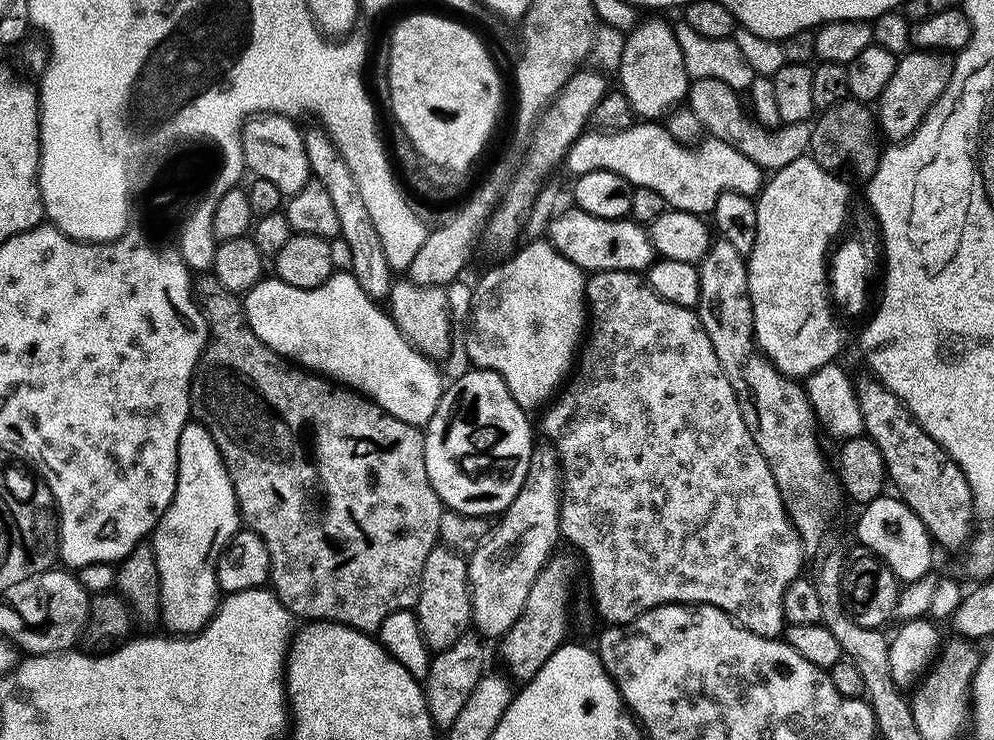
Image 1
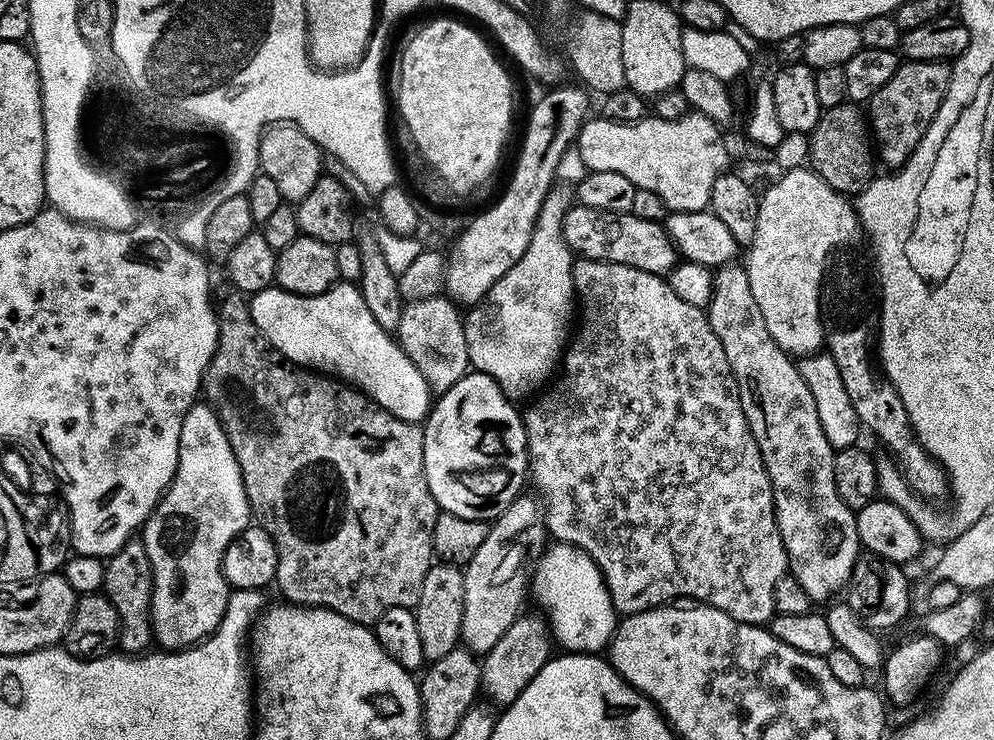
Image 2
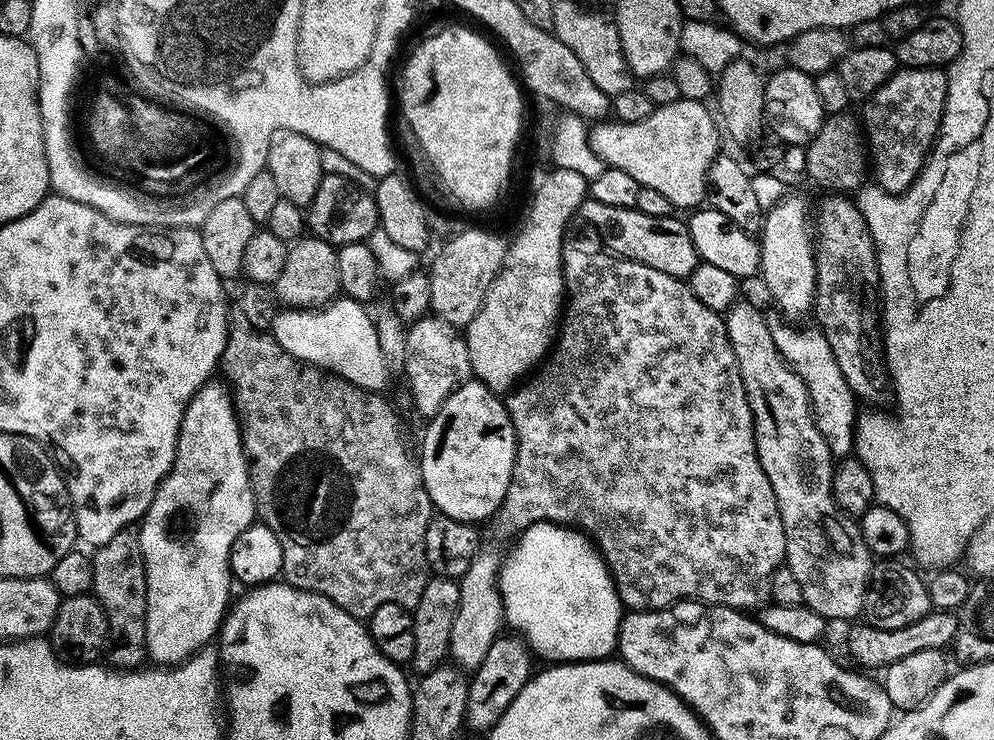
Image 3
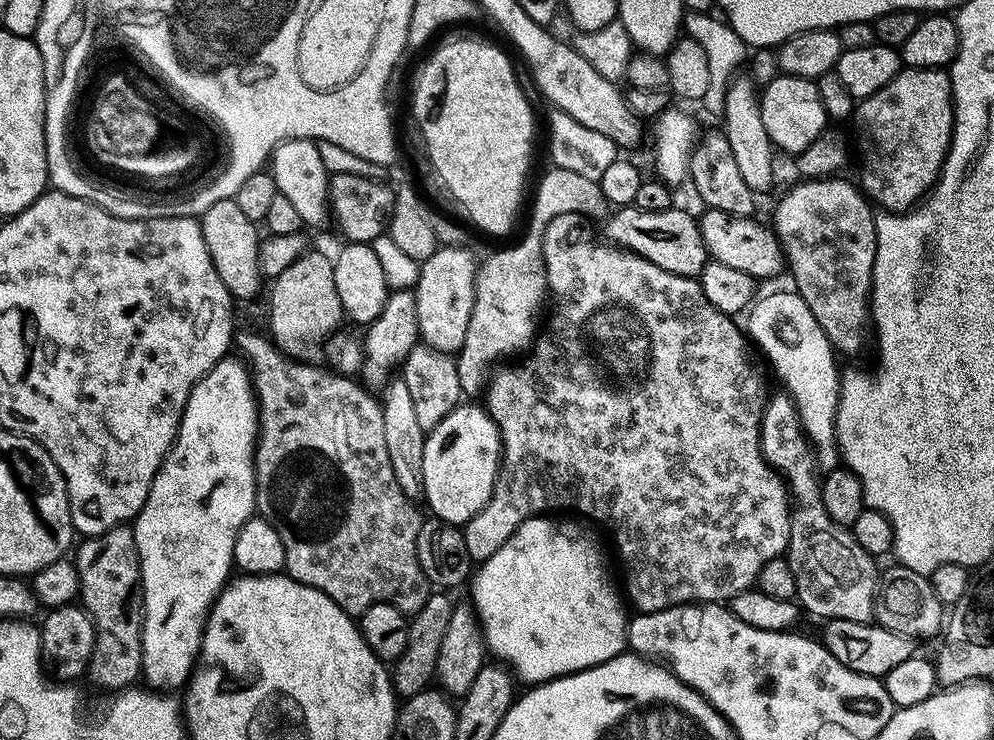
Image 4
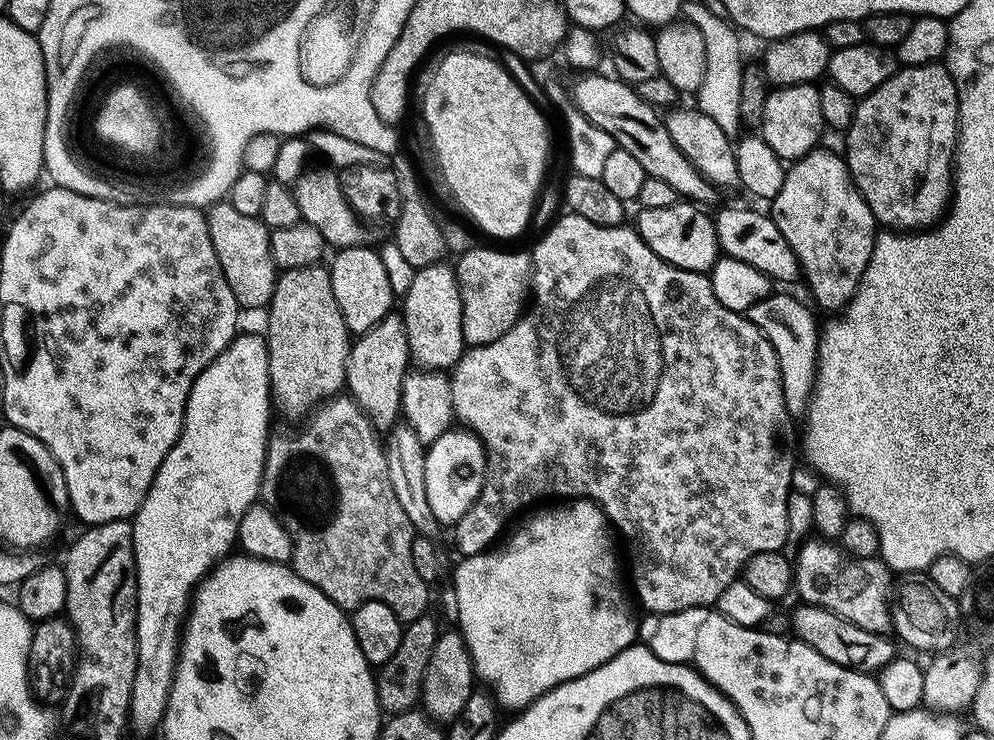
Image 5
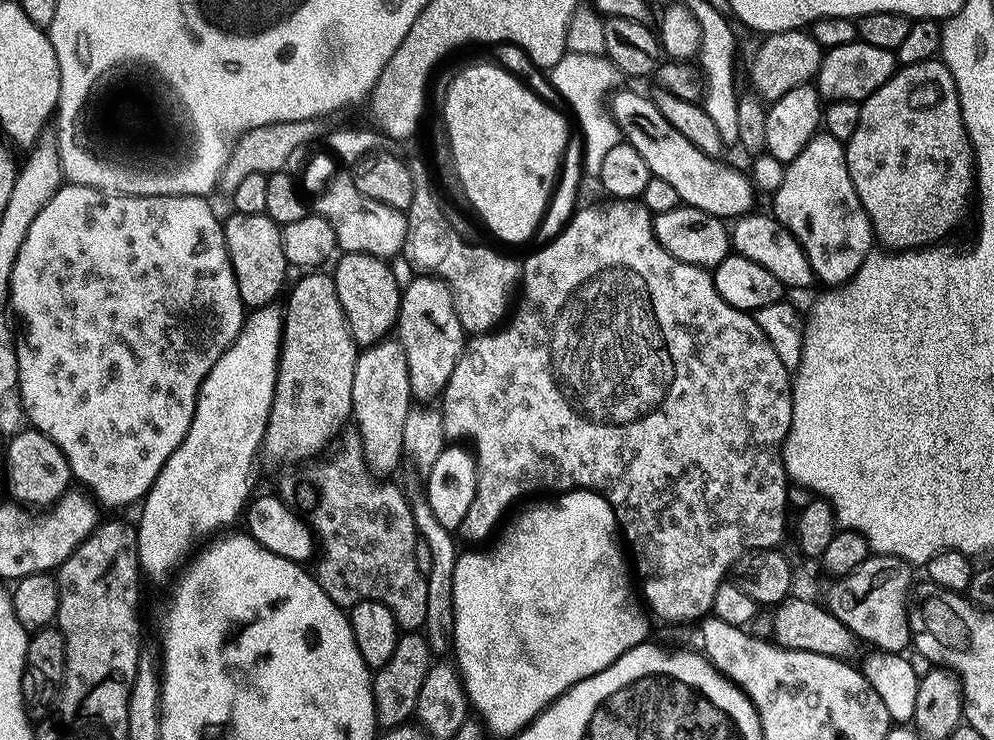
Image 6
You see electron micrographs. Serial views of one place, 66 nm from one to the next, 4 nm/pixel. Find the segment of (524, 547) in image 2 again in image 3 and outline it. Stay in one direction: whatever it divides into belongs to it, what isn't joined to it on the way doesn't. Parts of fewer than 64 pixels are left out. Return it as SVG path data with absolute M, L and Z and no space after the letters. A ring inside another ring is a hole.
M482 550L470 562L470 570L461 576L460 597L458 598L458 614L454 614L454 626L450 629L450 646L448 655L451 663L465 674L471 674L482 666L490 646L494 646L496 637L501 635L505 627L504 607L500 601L498 577L502 563L501 553Z

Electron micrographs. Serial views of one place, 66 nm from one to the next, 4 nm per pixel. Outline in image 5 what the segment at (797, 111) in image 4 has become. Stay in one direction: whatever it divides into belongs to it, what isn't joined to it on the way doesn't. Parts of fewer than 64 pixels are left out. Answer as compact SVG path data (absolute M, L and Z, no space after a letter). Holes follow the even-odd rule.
M815 83L810 84L782 84L773 87L766 98L766 106L762 106L762 122L758 135L766 145L783 162L795 162L811 152L821 143L820 135L826 132L826 125L822 118L822 102L820 101L820 88Z

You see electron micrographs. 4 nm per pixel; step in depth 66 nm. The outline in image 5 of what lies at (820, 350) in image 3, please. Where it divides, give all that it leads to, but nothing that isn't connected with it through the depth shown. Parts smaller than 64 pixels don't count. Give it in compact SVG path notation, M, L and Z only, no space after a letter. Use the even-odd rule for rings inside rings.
M767 296L754 309L754 319L764 336L774 346L774 354L778 354L778 366L782 374L782 386L789 413L807 413L808 402L812 398L812 390L816 379L816 365L820 354L821 329L816 328L816 320L812 317L813 309L804 308L800 300L792 296Z

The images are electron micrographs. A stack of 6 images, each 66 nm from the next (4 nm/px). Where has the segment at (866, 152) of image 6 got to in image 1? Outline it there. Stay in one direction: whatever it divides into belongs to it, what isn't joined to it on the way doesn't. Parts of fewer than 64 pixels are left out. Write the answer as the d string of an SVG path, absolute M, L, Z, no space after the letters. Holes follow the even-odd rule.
M925 48L909 50L899 57L890 82L886 82L886 90L882 90L879 100L874 104L879 131L885 137L888 135L892 142L903 142L914 135L936 99L946 90L955 65L956 56L953 53L931 52Z

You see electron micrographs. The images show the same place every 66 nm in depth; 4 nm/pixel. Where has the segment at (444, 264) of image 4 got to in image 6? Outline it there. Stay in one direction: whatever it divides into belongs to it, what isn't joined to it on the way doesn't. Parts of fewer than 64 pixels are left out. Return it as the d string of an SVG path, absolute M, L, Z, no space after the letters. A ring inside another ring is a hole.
M427 274L413 275L400 294L400 314L395 331L402 350L406 350L406 366L413 397L432 402L441 395L454 374L454 366L464 351L466 333L454 306L452 291L445 280Z

